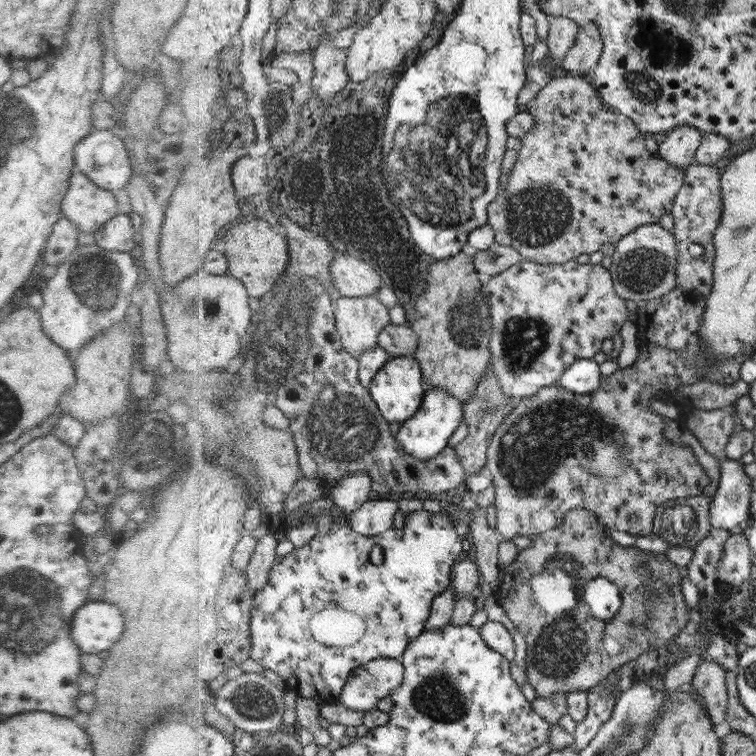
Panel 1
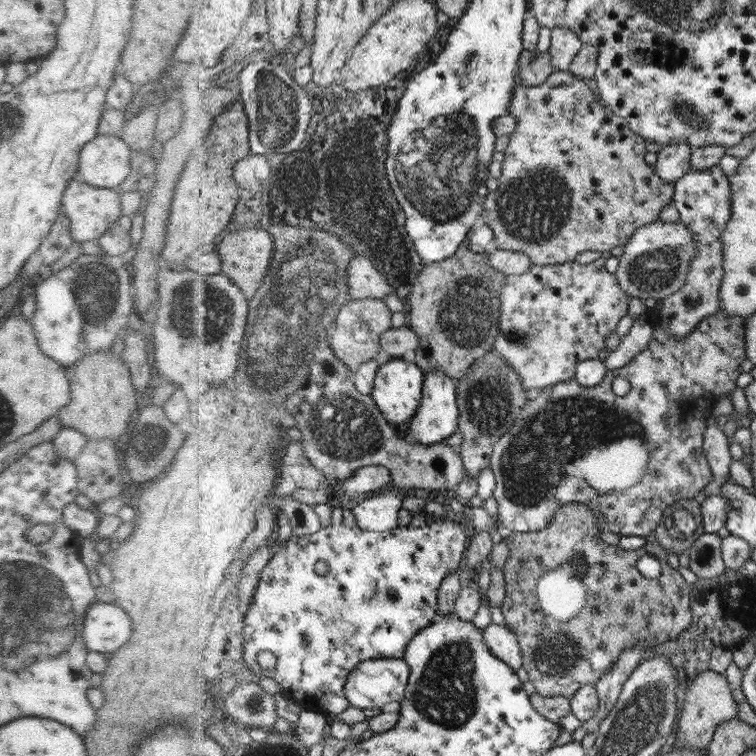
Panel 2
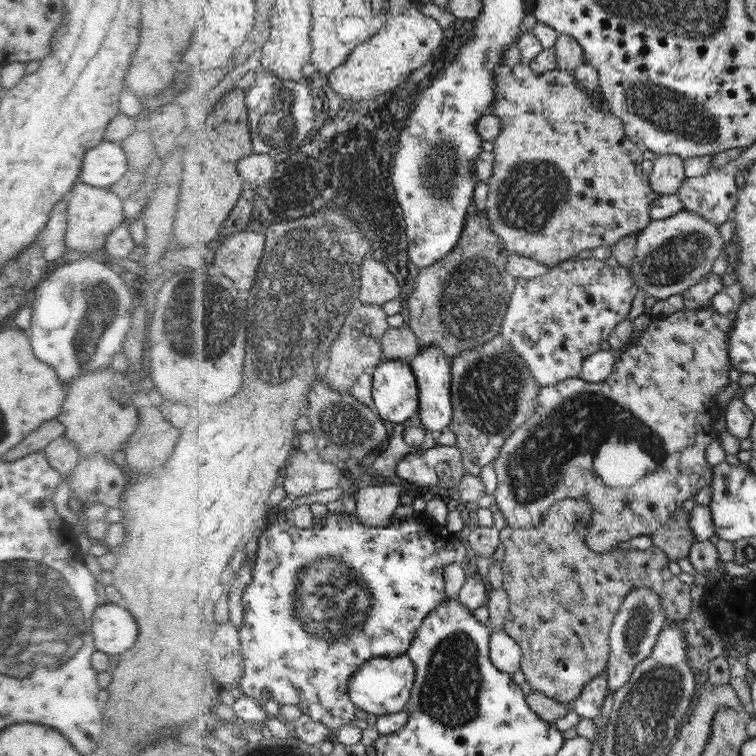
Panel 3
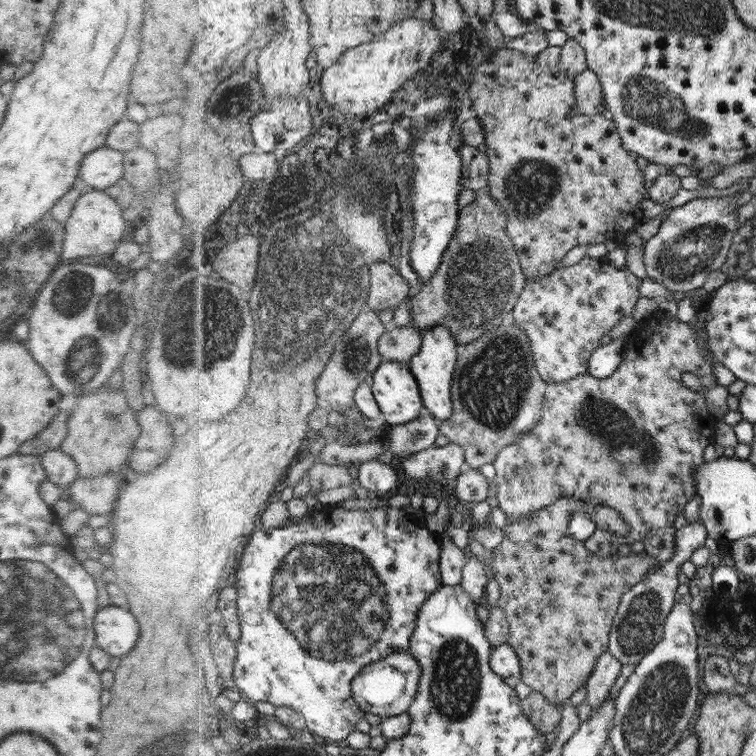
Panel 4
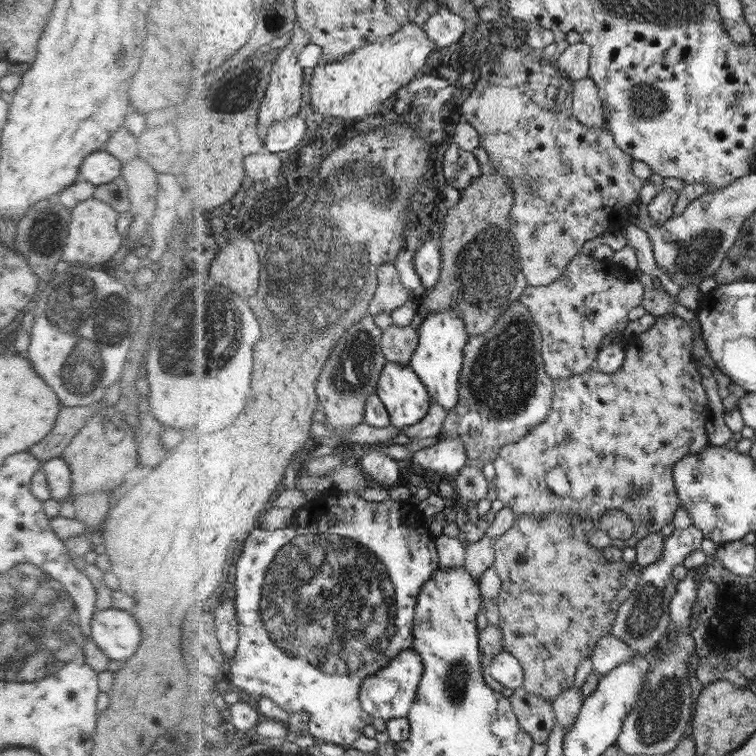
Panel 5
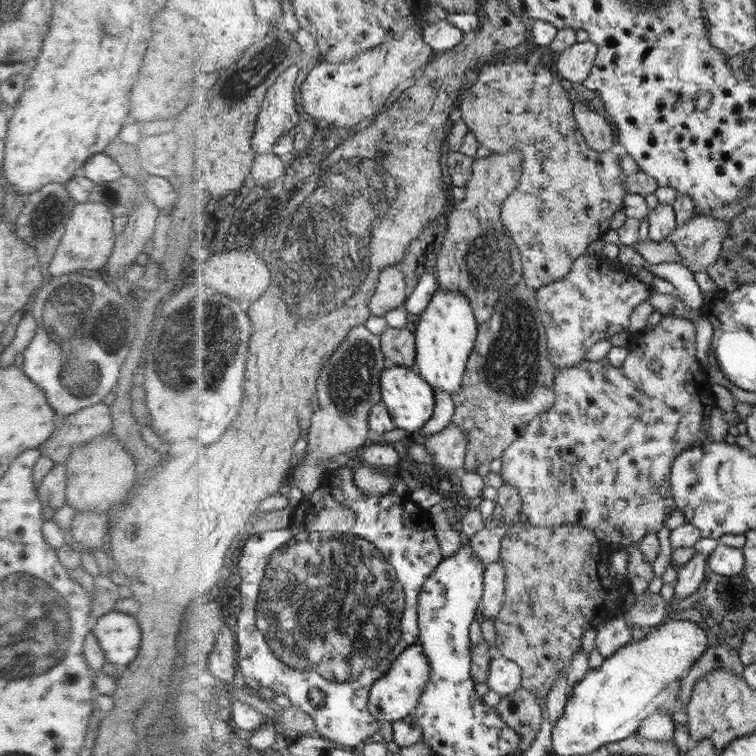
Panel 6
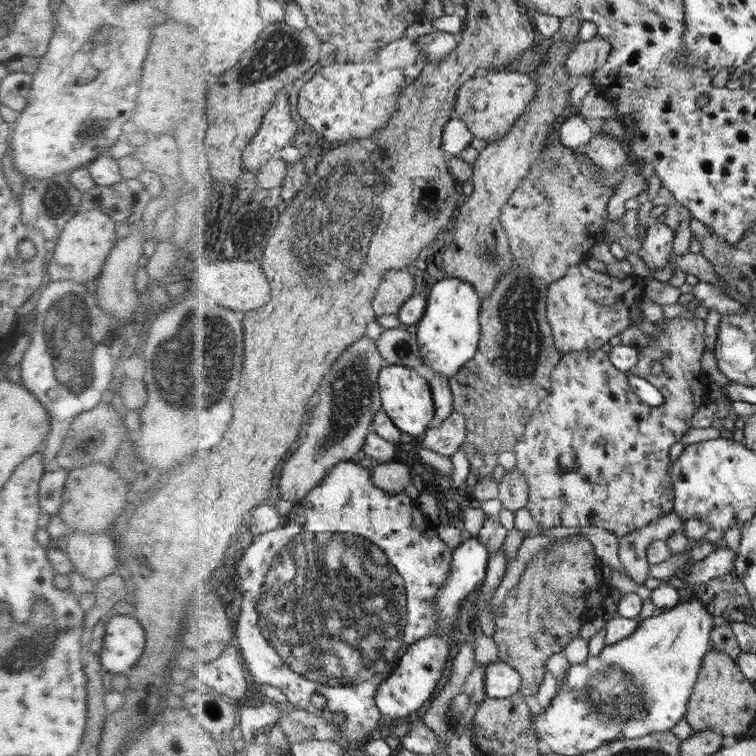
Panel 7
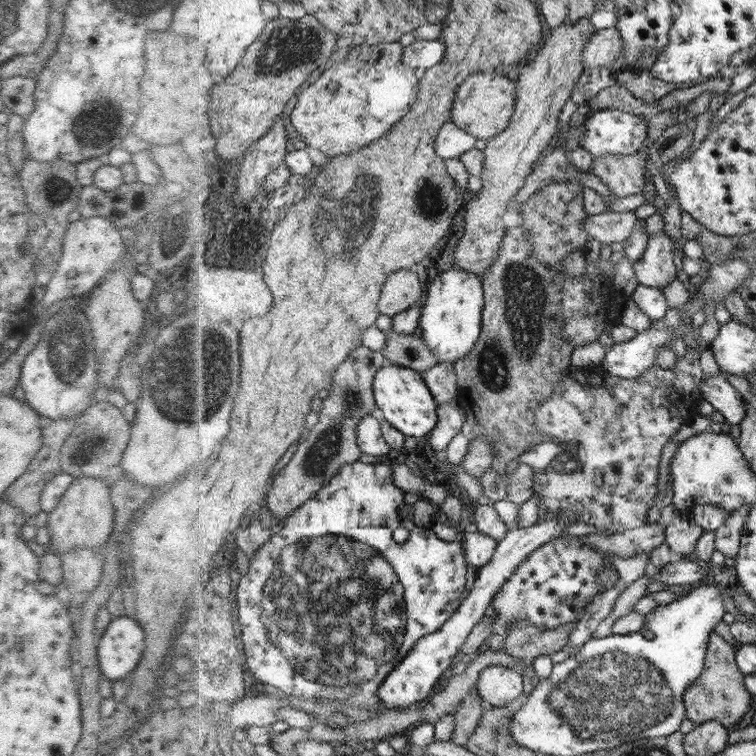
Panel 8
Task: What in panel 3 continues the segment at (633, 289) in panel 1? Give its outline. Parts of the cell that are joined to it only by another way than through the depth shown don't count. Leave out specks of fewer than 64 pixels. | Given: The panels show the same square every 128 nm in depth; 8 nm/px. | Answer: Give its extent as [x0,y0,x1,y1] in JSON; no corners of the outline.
[628,208,723,300]

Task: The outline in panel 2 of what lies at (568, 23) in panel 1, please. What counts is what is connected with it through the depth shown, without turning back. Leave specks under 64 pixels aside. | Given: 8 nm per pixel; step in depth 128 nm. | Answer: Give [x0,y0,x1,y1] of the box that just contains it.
[548,27,582,70]

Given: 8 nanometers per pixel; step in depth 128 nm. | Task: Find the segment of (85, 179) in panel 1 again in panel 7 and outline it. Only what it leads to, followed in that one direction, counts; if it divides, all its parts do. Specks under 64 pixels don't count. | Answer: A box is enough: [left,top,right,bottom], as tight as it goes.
[46,208,117,282]

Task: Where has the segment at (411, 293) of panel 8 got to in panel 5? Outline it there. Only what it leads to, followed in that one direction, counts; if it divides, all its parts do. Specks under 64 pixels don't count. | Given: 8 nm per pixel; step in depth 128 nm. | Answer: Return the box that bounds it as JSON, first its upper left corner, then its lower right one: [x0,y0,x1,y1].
[371,263,410,315]

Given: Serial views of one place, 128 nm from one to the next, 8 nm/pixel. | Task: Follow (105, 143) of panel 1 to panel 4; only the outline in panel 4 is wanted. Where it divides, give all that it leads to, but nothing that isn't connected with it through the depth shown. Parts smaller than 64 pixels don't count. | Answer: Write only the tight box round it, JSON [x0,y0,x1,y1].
[79,147,124,190]

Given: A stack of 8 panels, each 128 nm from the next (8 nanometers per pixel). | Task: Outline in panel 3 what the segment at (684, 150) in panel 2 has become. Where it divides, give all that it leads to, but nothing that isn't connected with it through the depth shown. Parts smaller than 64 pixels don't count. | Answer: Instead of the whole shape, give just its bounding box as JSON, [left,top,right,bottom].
[650,155,687,195]

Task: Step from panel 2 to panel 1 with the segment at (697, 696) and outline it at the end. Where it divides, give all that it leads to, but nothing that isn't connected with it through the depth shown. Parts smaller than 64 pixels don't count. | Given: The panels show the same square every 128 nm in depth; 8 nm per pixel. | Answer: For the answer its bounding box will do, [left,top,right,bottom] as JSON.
[690,658,728,726]

